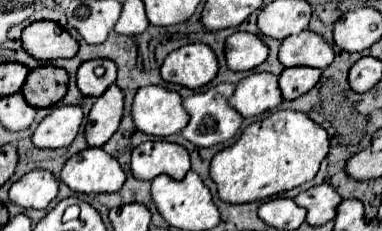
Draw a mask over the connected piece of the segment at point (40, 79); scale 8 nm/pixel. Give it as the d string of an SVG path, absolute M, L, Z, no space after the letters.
M36 67L28 73L22 95L32 107L52 107L58 103L68 87L68 75L64 69L56 67Z

